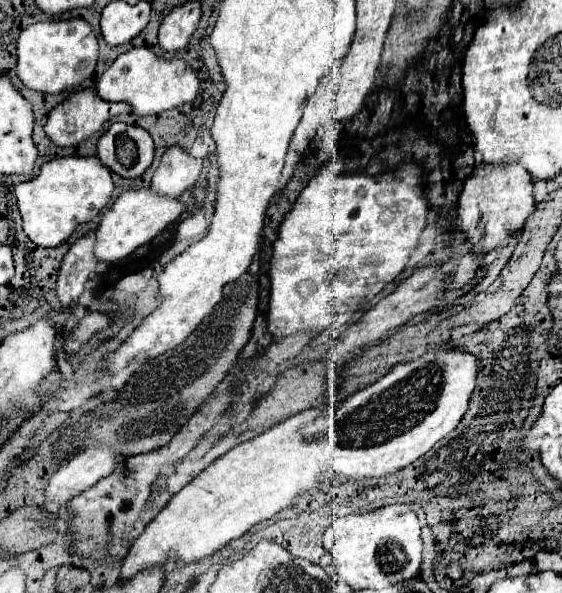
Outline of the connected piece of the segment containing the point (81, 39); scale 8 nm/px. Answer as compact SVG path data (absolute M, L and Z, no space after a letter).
M82 18L32 24L24 28L18 38L18 78L24 86L44 94L60 94L62 90L72 90L82 80L92 76L96 60L98 38L92 32L92 26Z

